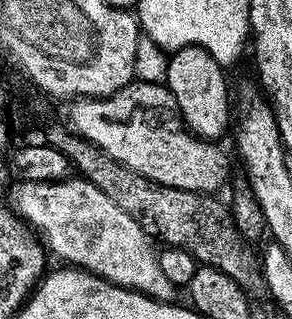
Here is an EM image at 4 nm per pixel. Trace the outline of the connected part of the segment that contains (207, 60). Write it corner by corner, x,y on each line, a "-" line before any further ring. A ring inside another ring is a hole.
185,47
175,51
166,64
164,85
174,98
181,122
193,134
207,141
218,141
226,126
228,131
232,123
232,103
226,100
226,75
223,67
202,47

